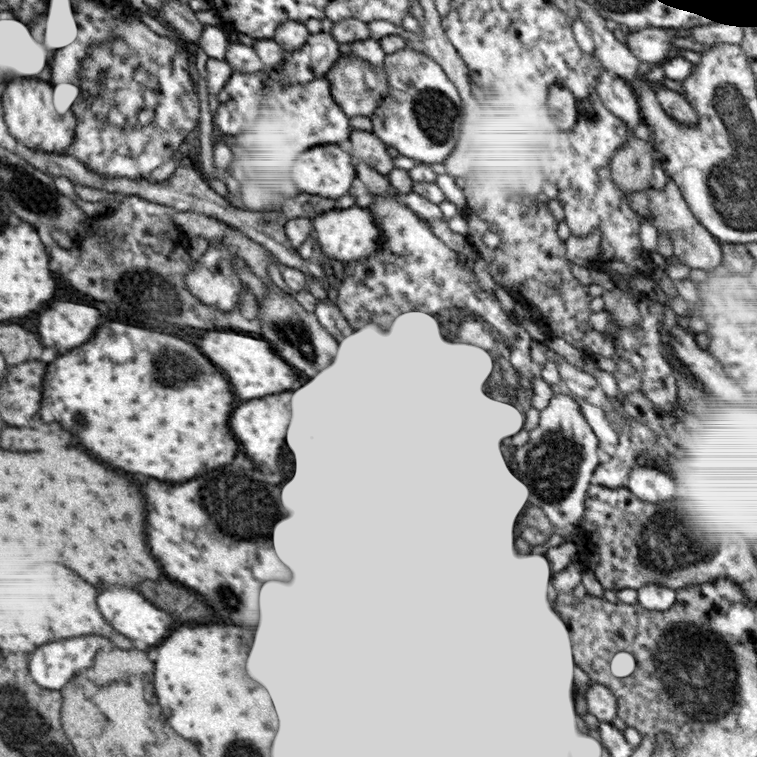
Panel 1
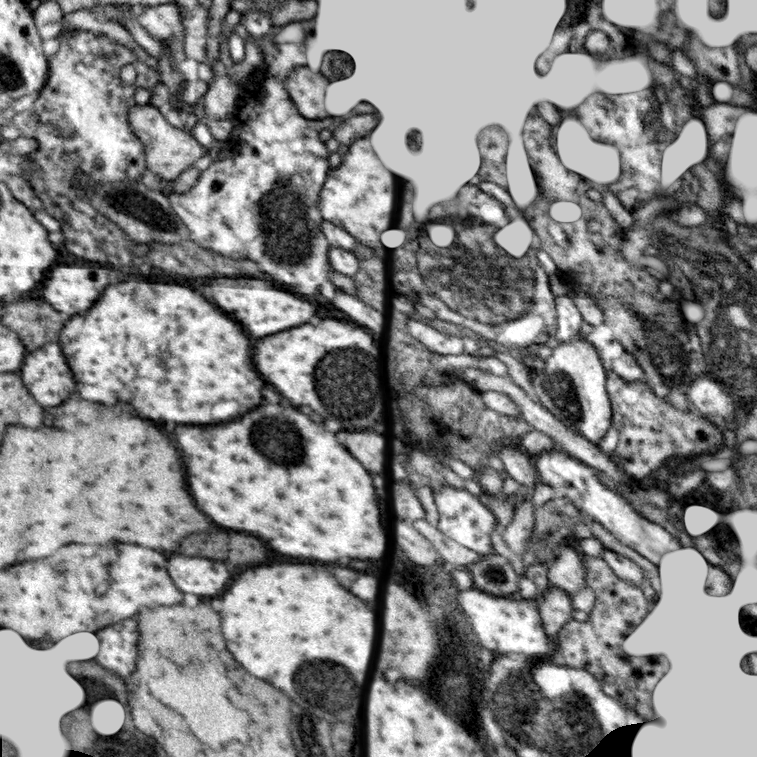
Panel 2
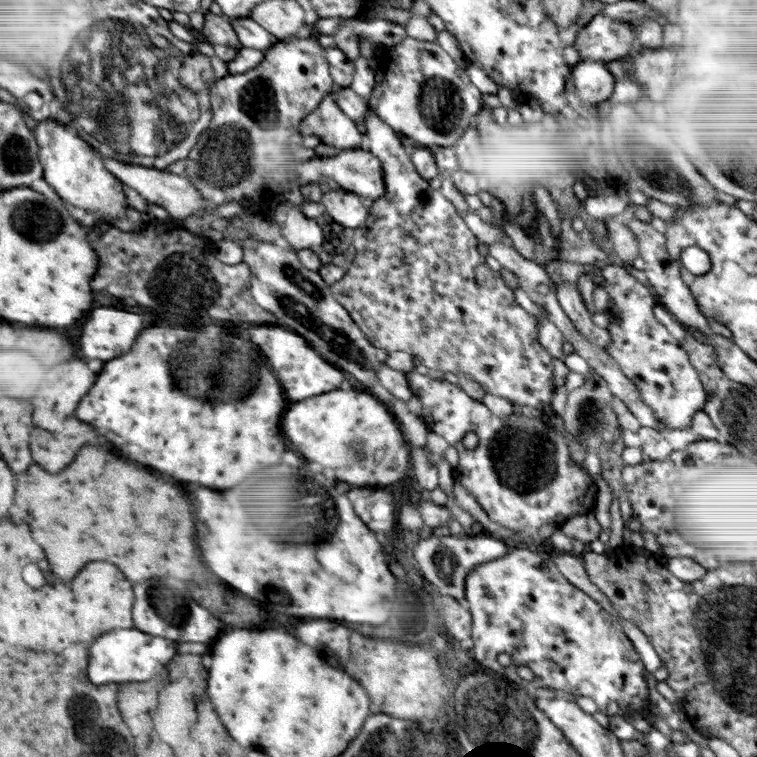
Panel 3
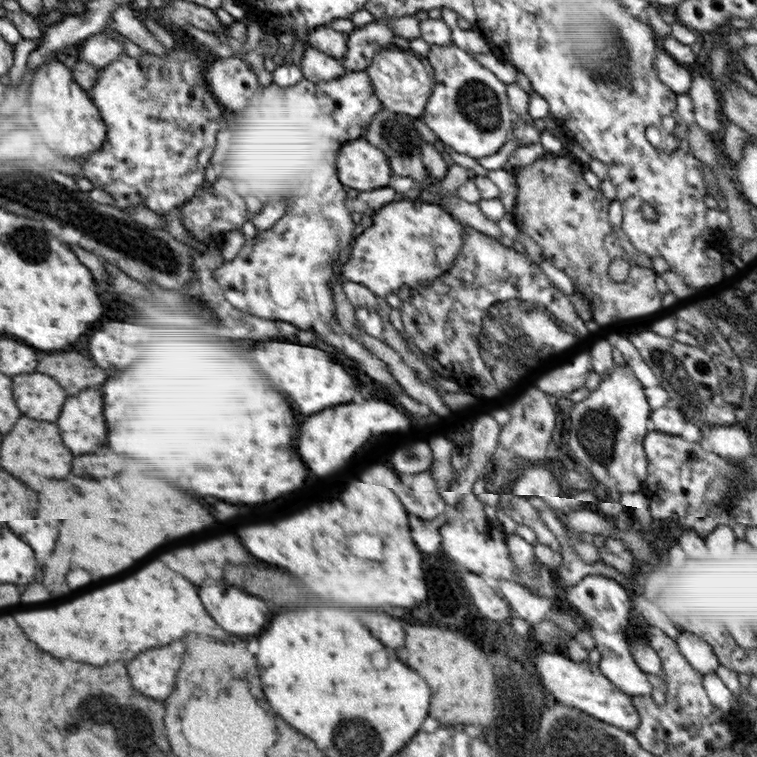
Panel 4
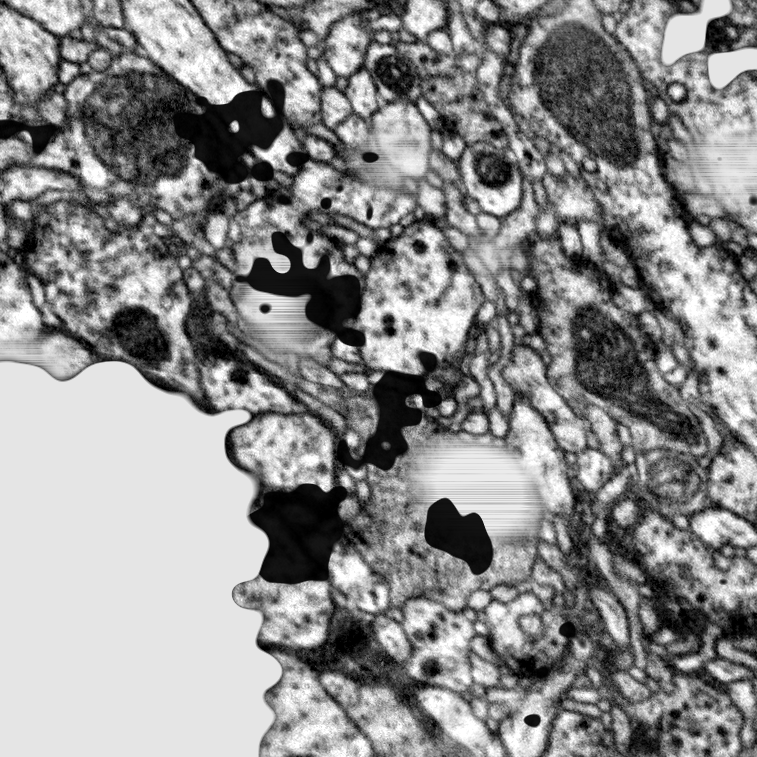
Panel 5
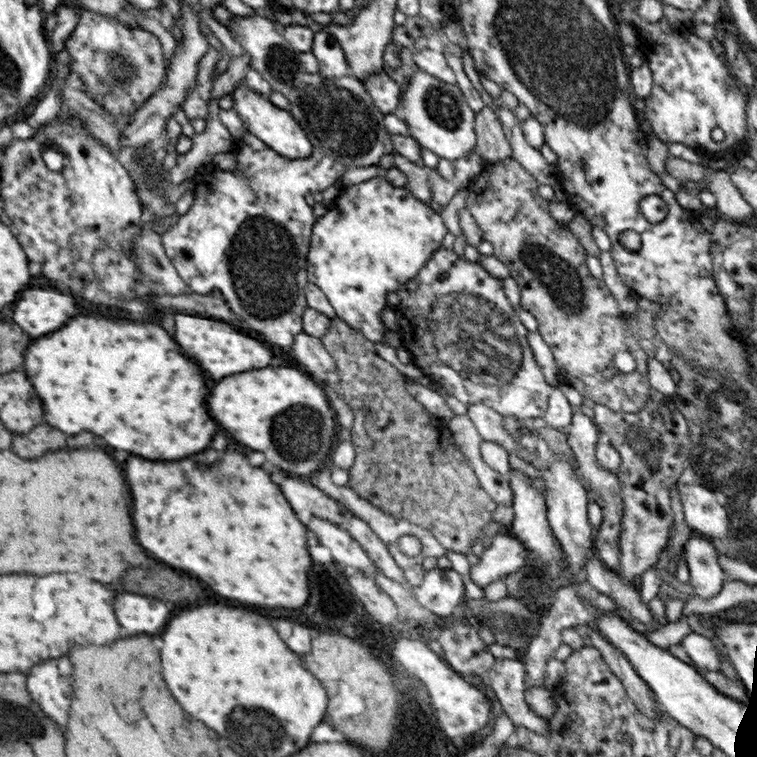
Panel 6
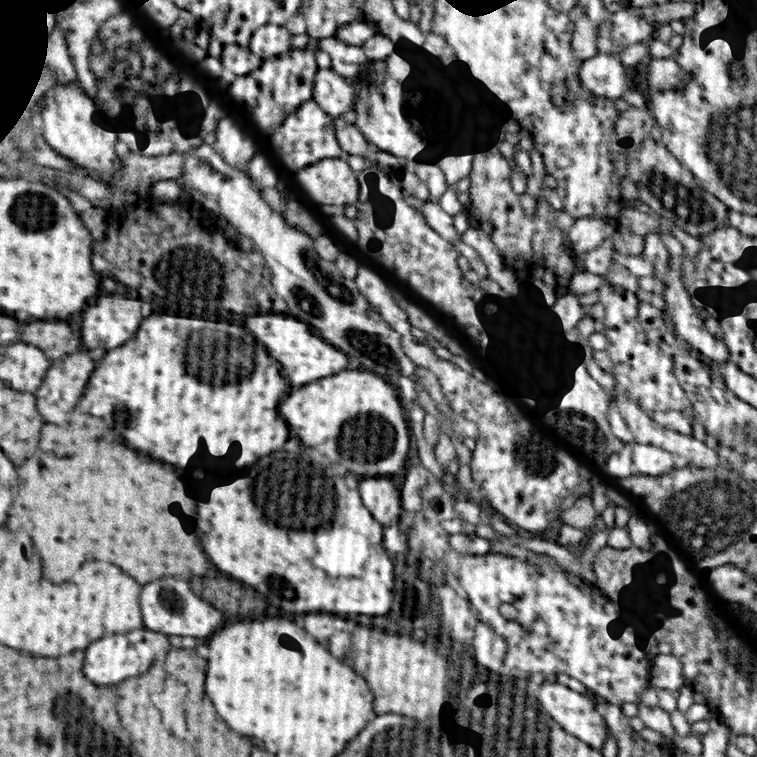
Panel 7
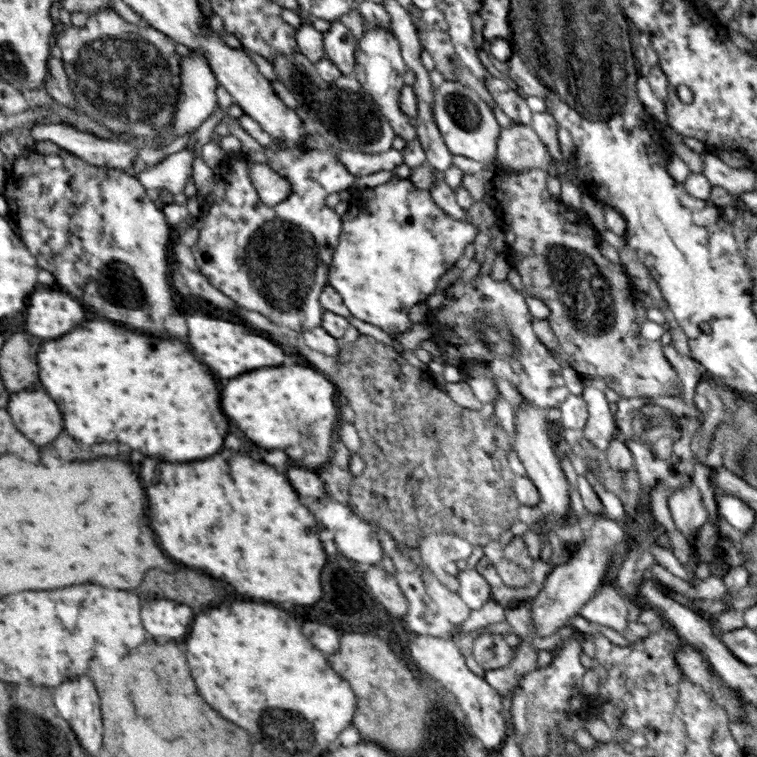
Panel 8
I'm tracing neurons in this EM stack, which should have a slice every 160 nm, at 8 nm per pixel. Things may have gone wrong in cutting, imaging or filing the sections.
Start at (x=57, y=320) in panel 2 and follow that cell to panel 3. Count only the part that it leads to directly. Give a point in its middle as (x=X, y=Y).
(x=51, y=349)

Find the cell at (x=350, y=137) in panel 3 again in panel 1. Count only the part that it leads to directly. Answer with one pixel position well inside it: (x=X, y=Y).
(x=295, y=117)

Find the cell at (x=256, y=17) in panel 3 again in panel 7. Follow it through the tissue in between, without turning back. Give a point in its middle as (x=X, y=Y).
(x=271, y=40)

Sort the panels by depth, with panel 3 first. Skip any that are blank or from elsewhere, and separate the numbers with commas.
3, 7, 1, 4, 2, 6, 8, 5

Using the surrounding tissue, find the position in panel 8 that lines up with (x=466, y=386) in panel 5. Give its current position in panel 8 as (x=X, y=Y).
(x=447, y=335)

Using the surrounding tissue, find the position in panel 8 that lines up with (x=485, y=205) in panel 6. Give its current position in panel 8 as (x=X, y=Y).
(x=502, y=202)

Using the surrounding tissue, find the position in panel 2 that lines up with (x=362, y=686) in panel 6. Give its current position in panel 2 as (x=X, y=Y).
(x=395, y=624)

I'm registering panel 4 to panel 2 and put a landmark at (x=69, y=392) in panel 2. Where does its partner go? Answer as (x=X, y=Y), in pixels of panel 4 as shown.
(x=99, y=446)

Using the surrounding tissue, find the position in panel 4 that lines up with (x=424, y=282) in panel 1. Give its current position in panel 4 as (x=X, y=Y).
(x=484, y=281)

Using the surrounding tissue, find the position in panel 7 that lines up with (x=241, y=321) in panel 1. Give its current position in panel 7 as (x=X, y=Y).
(x=276, y=303)

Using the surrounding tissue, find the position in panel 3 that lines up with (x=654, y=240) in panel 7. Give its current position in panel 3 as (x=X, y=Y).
(x=663, y=231)

